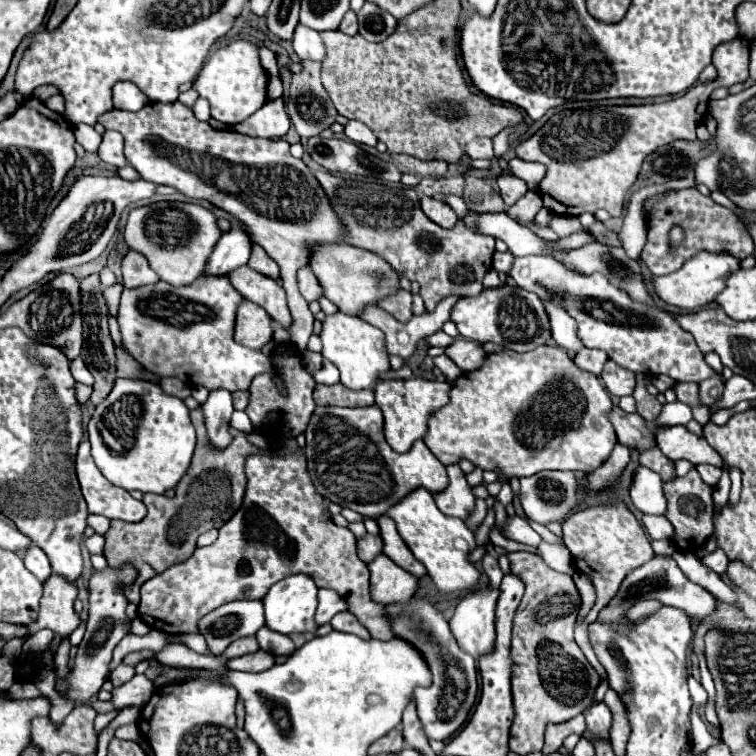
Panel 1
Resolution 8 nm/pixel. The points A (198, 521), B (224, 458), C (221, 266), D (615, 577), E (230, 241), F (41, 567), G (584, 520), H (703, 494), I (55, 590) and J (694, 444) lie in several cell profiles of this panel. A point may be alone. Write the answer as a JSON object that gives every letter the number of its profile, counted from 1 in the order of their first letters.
{"A":1,"B":1,"C":2,"D":3,"E":2,"F":4,"G":3,"H":5,"I":6,"J":7}

